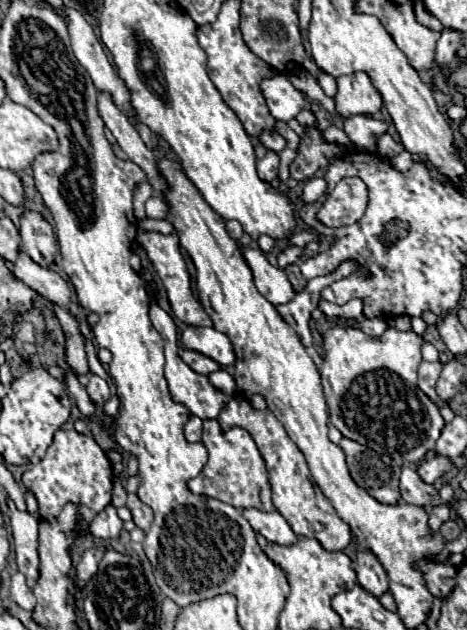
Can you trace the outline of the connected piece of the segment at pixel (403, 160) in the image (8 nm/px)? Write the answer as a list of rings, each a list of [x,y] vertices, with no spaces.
[[[403,151],[403,153],[397,155],[395,159],[391,159],[391,163],[393,163],[395,169],[399,169],[399,171],[407,171],[407,169],[411,167],[411,163],[413,163],[413,155],[411,155],[409,151]]]

